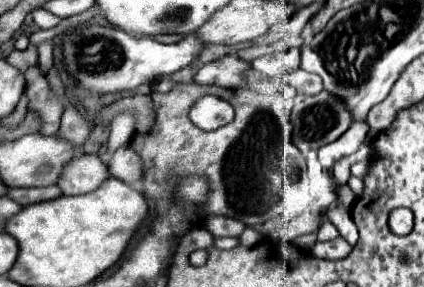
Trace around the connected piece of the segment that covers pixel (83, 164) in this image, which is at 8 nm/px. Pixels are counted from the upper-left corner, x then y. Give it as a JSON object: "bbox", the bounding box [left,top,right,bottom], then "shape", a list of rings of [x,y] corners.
{"bbox":[58,152,108,194],"shape":[[[80,152],[72,158],[58,178],[62,194],[86,194],[96,190],[108,178],[108,168],[96,154]]]}

